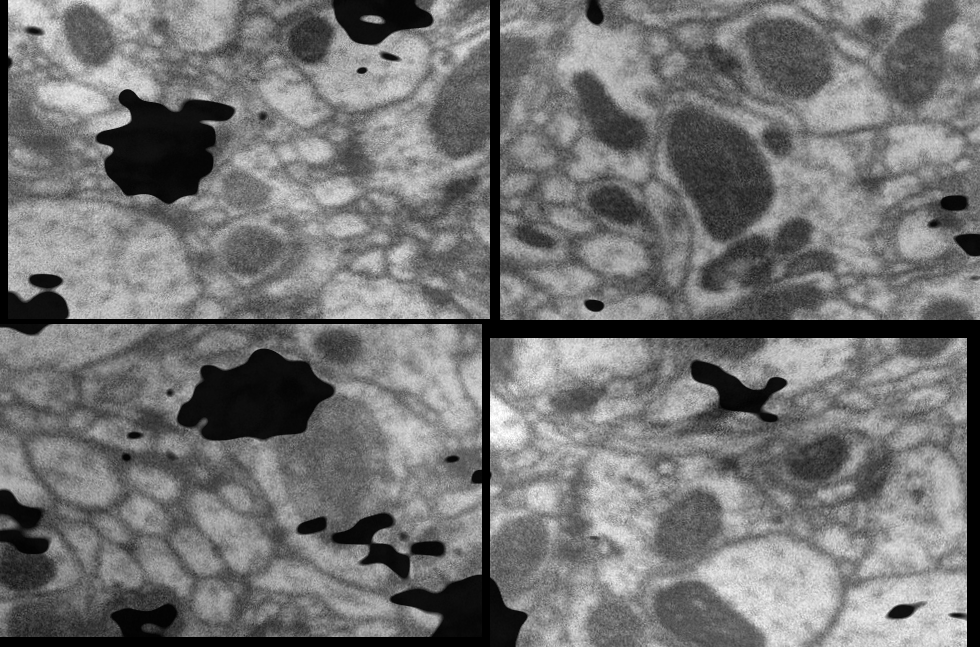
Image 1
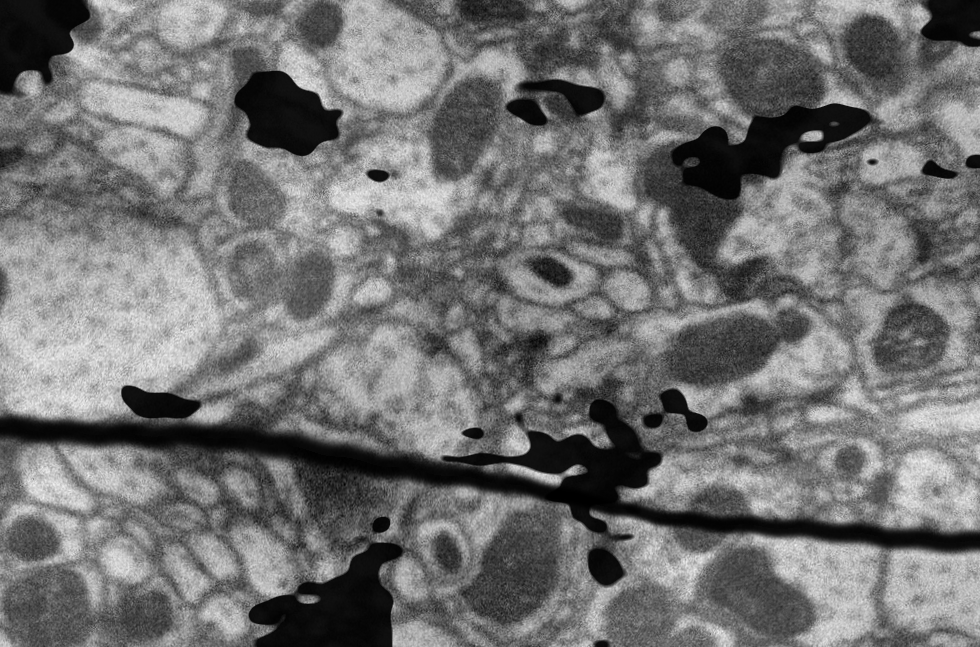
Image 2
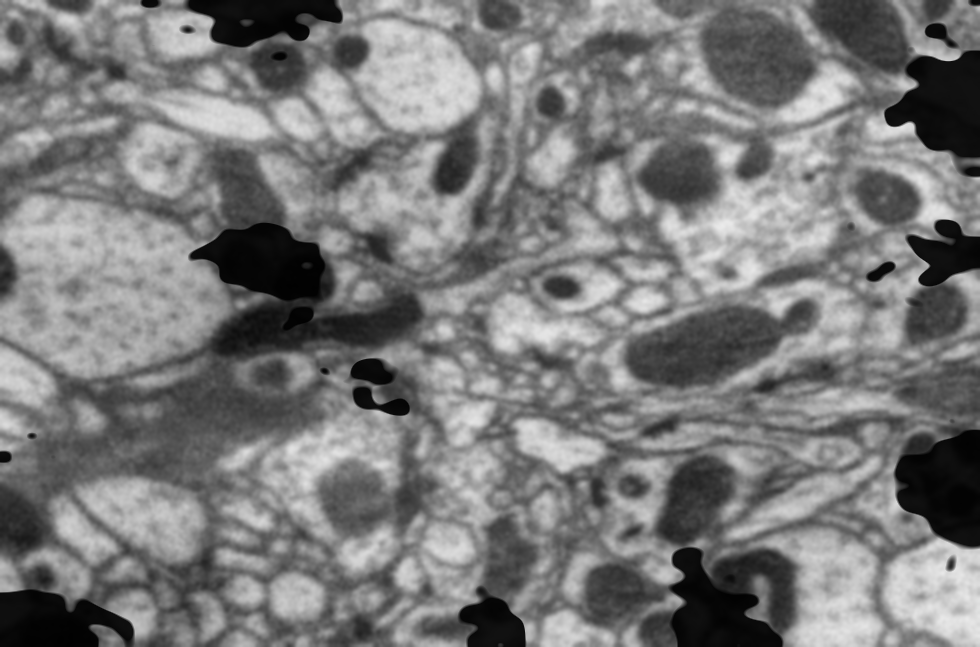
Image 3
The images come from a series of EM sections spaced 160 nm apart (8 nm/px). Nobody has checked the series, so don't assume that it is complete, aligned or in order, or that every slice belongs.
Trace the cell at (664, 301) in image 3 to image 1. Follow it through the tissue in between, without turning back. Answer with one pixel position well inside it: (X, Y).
(614, 256)

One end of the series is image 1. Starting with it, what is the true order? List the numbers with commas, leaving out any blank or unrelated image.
1, 2, 3

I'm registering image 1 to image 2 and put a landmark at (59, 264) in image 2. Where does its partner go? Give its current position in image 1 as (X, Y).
(55, 248)

